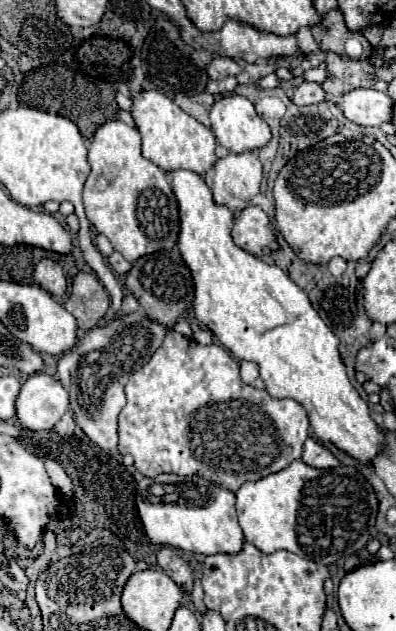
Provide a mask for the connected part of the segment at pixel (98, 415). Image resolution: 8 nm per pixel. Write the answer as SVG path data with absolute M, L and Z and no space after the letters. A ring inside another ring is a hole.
M133 311L115 317L105 327L89 329L71 351L61 355L57 363L57 375L63 381L63 387L69 391L71 411L75 413L77 425L103 451L111 453L117 449L117 415L125 405L123 387L127 379L151 359L169 331L191 337L191 327L185 321L177 321L173 327L165 327L149 319L145 313Z

